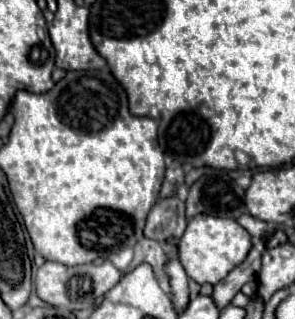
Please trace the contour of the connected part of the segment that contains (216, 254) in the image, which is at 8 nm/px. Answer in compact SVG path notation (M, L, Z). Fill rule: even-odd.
M197 215L189 219L187 229L183 237L179 239L179 259L185 269L185 273L197 281L203 283L219 283L233 271L249 253L251 249L251 235L235 221L227 217L213 217L213 215Z

